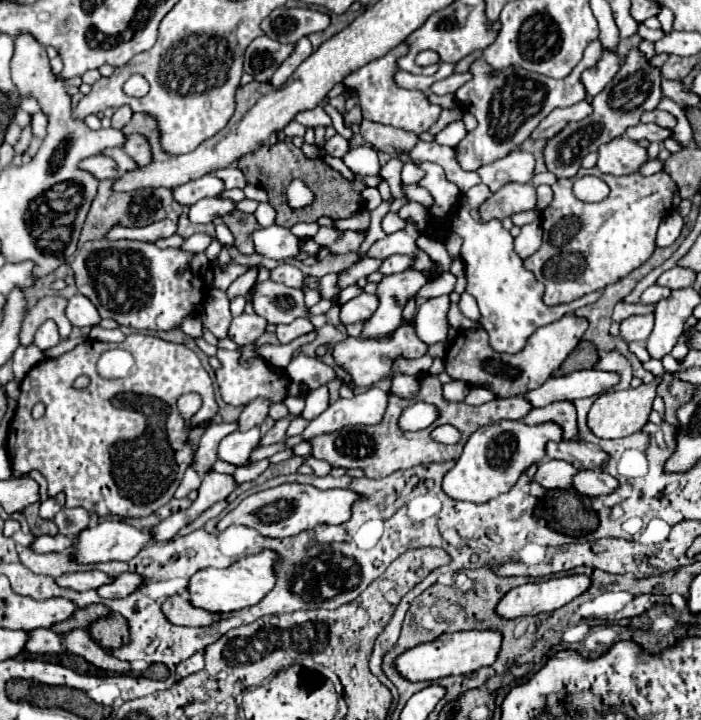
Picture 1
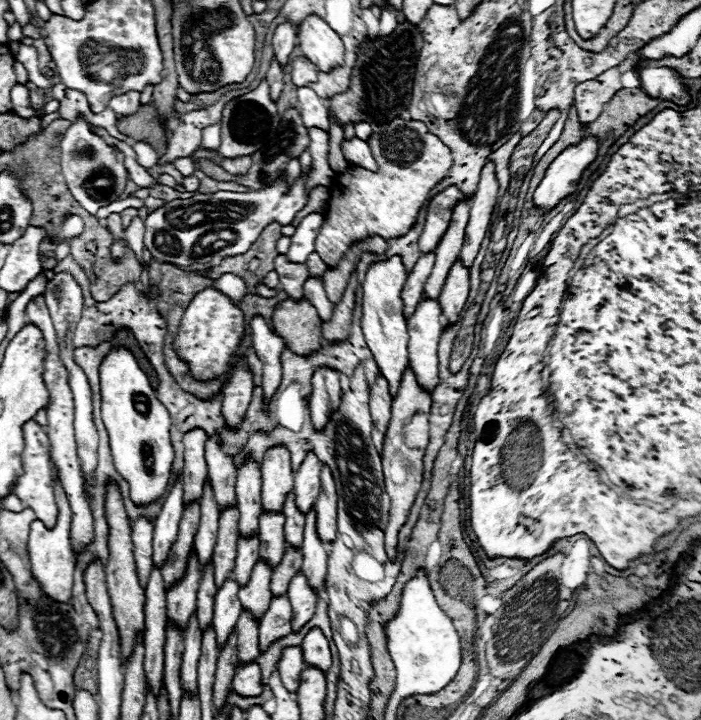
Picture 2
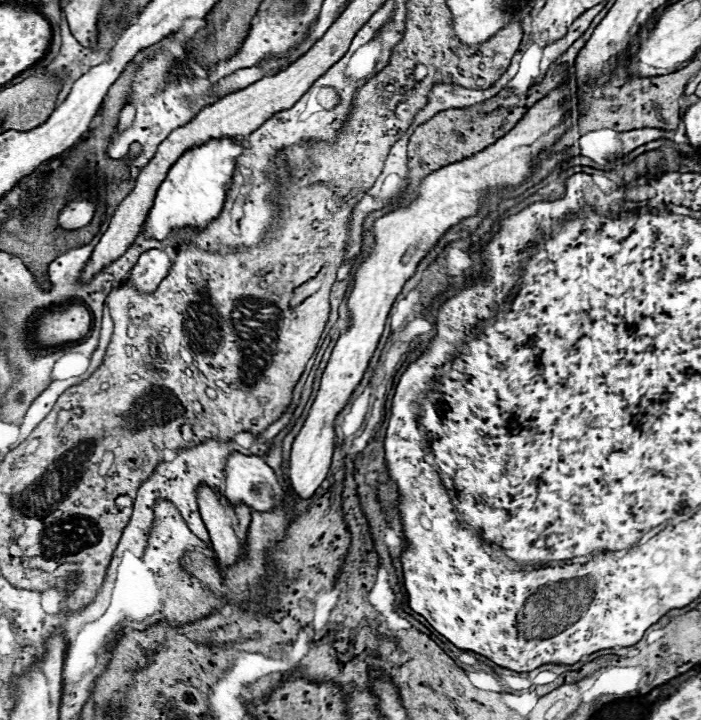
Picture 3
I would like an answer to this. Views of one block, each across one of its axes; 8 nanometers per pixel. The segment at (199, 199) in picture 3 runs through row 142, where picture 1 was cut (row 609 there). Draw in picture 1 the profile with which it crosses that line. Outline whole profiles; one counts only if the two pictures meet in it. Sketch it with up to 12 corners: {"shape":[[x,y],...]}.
{"shape":[[272,550],[190,578],[190,604],[226,614],[276,584]]}

